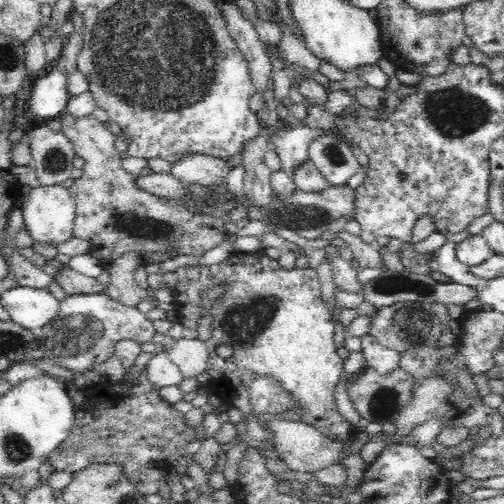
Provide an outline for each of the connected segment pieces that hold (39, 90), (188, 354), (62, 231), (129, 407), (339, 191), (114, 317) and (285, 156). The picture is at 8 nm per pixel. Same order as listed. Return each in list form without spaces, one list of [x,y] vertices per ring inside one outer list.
[[[55,65],[35,79],[27,103],[28,112],[37,124],[58,119],[65,112],[66,105],[72,98],[67,80],[68,73]]]
[[[182,336],[173,342],[166,354],[175,365],[178,365],[184,378],[190,378],[206,370],[209,350],[204,341]]]
[[[61,186],[32,187],[31,192],[25,196],[21,207],[23,213],[23,227],[28,231],[33,242],[58,246],[74,237],[74,222],[76,217],[76,202],[69,192],[69,188]]]
[[[146,369],[139,371],[138,382],[128,382],[125,377],[112,384],[100,382],[94,387],[86,388],[90,412],[76,408],[74,428],[54,453],[47,456],[47,460],[52,465],[53,472],[71,472],[73,474],[82,471],[83,468],[94,466],[95,464],[113,464],[124,468],[124,476],[132,483],[133,490],[142,496],[158,493],[160,490],[160,480],[164,479],[164,474],[168,472],[168,461],[166,458],[170,454],[176,454],[186,447],[188,442],[195,440],[195,427],[187,424],[184,414],[176,410],[174,405],[164,401],[160,396],[160,387],[153,386],[144,374]]]
[[[347,184],[332,186],[320,195],[296,189],[292,196],[285,199],[273,195],[270,210],[266,212],[278,220],[274,226],[282,228],[284,231],[287,229],[294,230],[294,232],[305,235],[310,239],[316,239],[328,230],[330,222],[342,217],[348,222],[356,218],[356,190],[353,190]]]
[[[104,293],[91,295],[67,295],[60,301],[56,318],[53,318],[41,330],[33,331],[38,341],[37,353],[44,360],[84,374],[100,368],[100,365],[112,355],[117,355],[116,344],[124,339],[138,344],[150,342],[156,334],[152,321],[136,307],[131,307],[114,300]]]
[[[302,123],[294,125],[294,128],[276,129],[271,136],[275,151],[281,159],[281,171],[286,172],[291,178],[309,160],[307,151],[310,142],[325,134],[322,129],[312,129]]]

